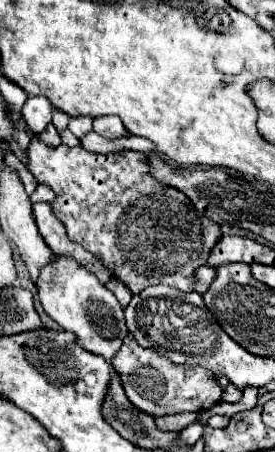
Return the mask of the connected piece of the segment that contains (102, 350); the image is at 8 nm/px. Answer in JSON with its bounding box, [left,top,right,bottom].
[37,255,127,361]

